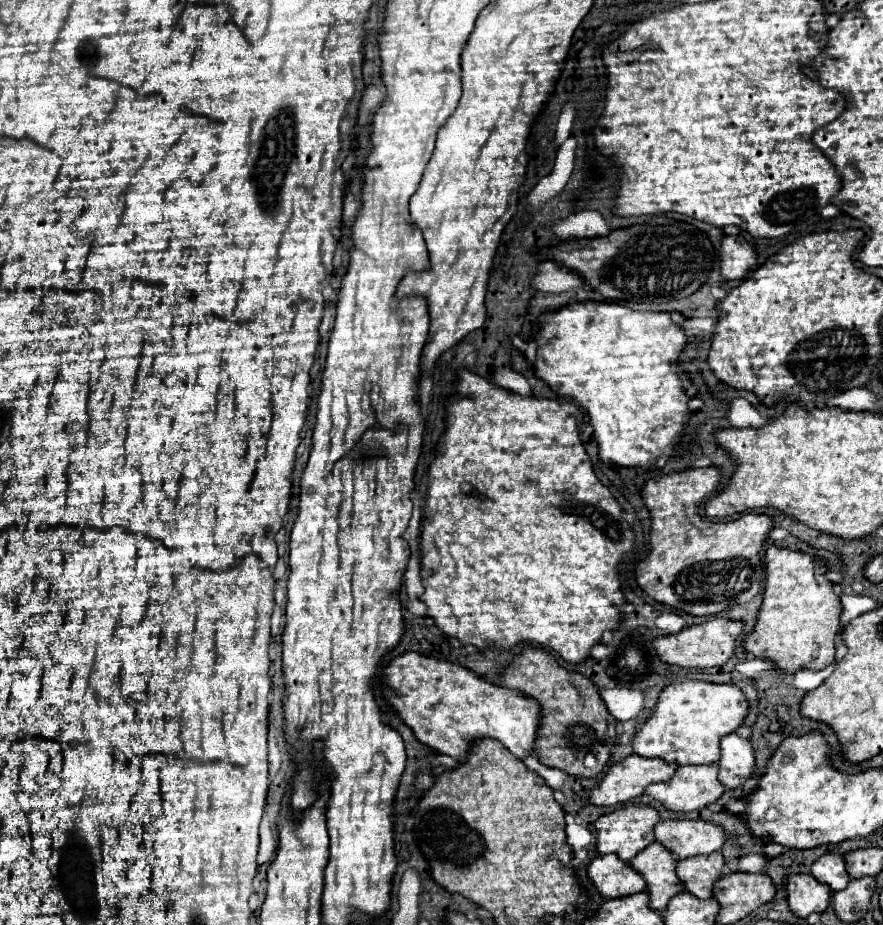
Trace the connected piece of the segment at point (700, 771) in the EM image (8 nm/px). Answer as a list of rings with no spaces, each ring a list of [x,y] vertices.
[[[679,766],[671,780],[653,784],[645,794],[661,802],[671,812],[691,812],[721,798],[725,788],[717,780],[719,768],[711,766]]]

